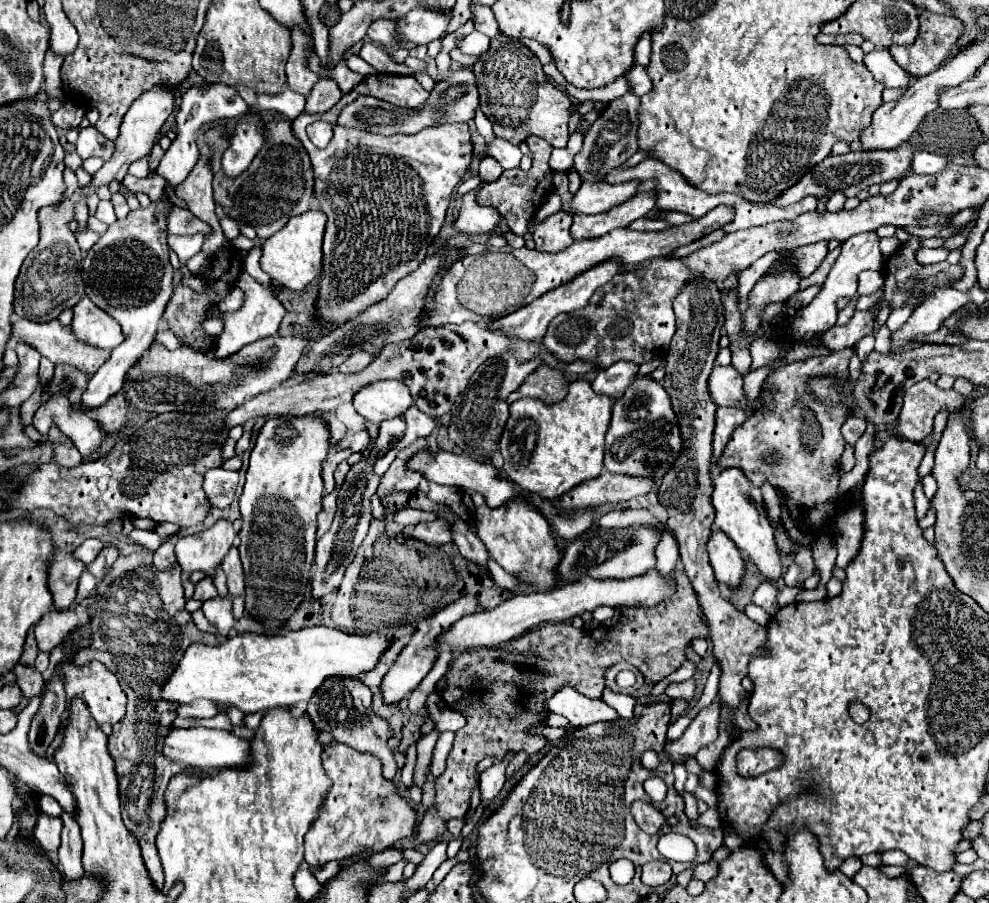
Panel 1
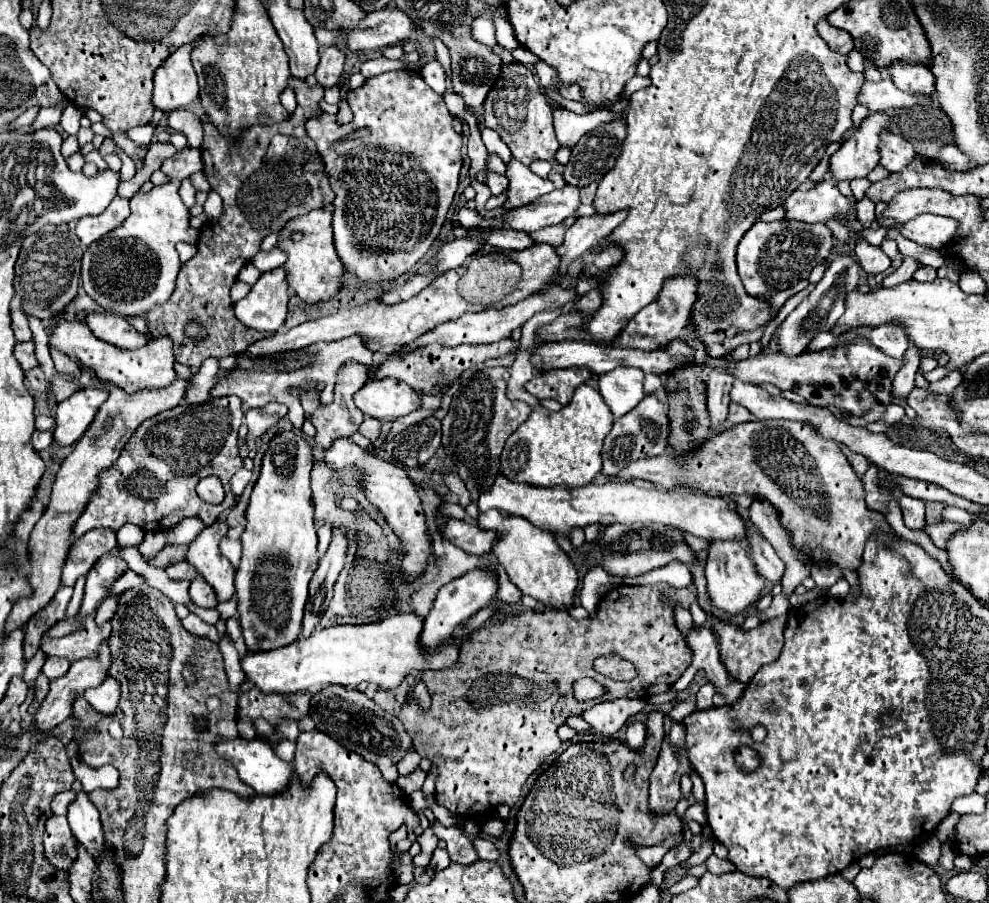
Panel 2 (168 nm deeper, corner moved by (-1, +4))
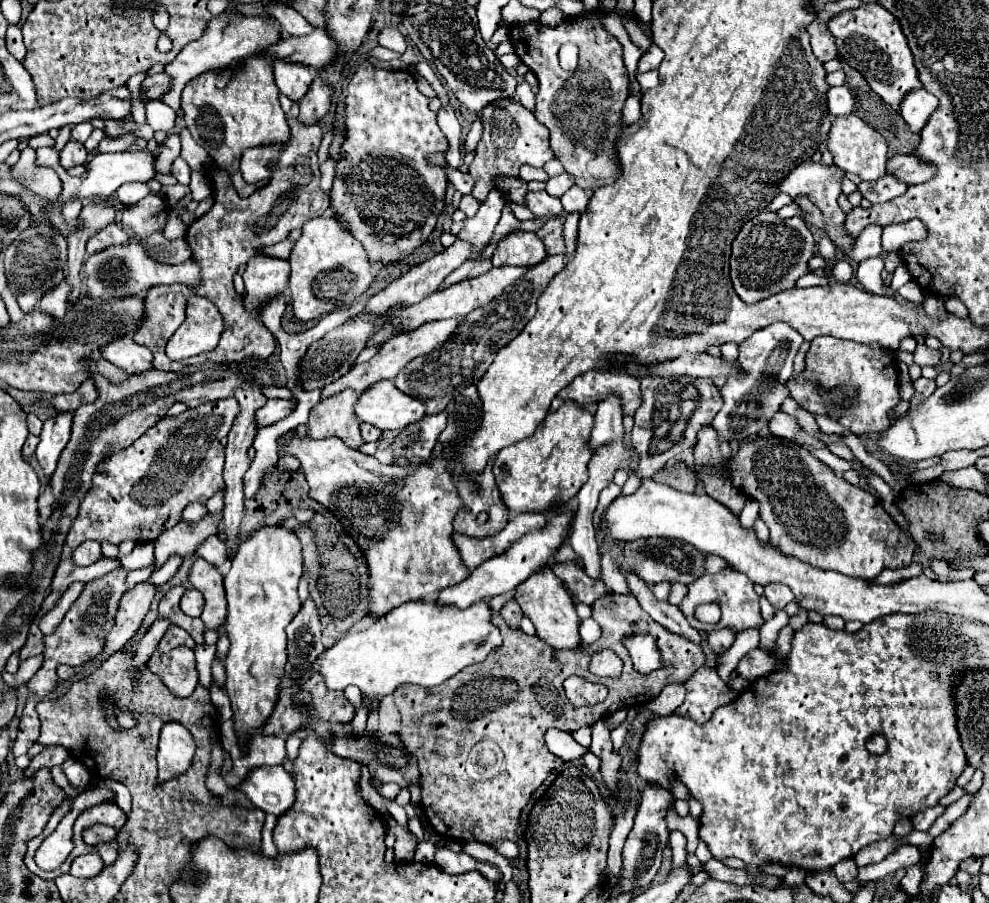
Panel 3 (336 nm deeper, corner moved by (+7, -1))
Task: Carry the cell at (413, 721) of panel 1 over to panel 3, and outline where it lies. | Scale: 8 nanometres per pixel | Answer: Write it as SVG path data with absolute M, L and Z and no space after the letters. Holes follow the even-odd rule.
M371 779L370 784L376 791L384 797L395 799L396 796L400 793L401 787L395 783L386 783Z

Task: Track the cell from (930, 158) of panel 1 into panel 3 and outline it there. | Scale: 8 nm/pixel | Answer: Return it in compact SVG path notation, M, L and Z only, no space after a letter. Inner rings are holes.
M857 114L833 118L829 138L827 138L827 150L833 154L833 164L837 168L841 168L845 172L853 172L861 180L877 180L877 178L885 176L887 142L875 128L871 128L867 122L863 122Z

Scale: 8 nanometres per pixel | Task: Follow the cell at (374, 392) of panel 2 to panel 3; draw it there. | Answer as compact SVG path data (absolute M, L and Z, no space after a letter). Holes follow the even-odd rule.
M383 380L361 394L355 414L361 422L369 422L379 430L403 430L425 416L425 404Z

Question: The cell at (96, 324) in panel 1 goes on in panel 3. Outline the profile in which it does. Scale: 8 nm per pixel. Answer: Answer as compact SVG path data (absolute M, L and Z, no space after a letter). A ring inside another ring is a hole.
M131 336L113 340L101 350L101 356L127 374L143 374L153 370L153 354L149 348L135 344Z

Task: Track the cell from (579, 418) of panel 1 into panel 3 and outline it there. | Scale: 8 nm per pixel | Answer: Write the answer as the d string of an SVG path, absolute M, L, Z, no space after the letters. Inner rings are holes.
M567 400L559 410L550 412L537 426L535 434L503 448L493 462L495 480L503 498L503 504L511 514L539 512L547 514L553 508L553 500L561 496L565 506L577 496L581 484L587 480L587 464L591 452L585 448L593 428L593 416L587 410L577 408L573 400Z

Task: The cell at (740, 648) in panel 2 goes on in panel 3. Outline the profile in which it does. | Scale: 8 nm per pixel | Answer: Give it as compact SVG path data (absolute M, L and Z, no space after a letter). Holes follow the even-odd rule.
M755 648L751 650L749 654L745 654L741 658L741 662L737 664L737 672L741 678L745 680L755 680L755 678L761 678L761 676L767 676L769 672L775 670L775 656L761 650L761 648Z

